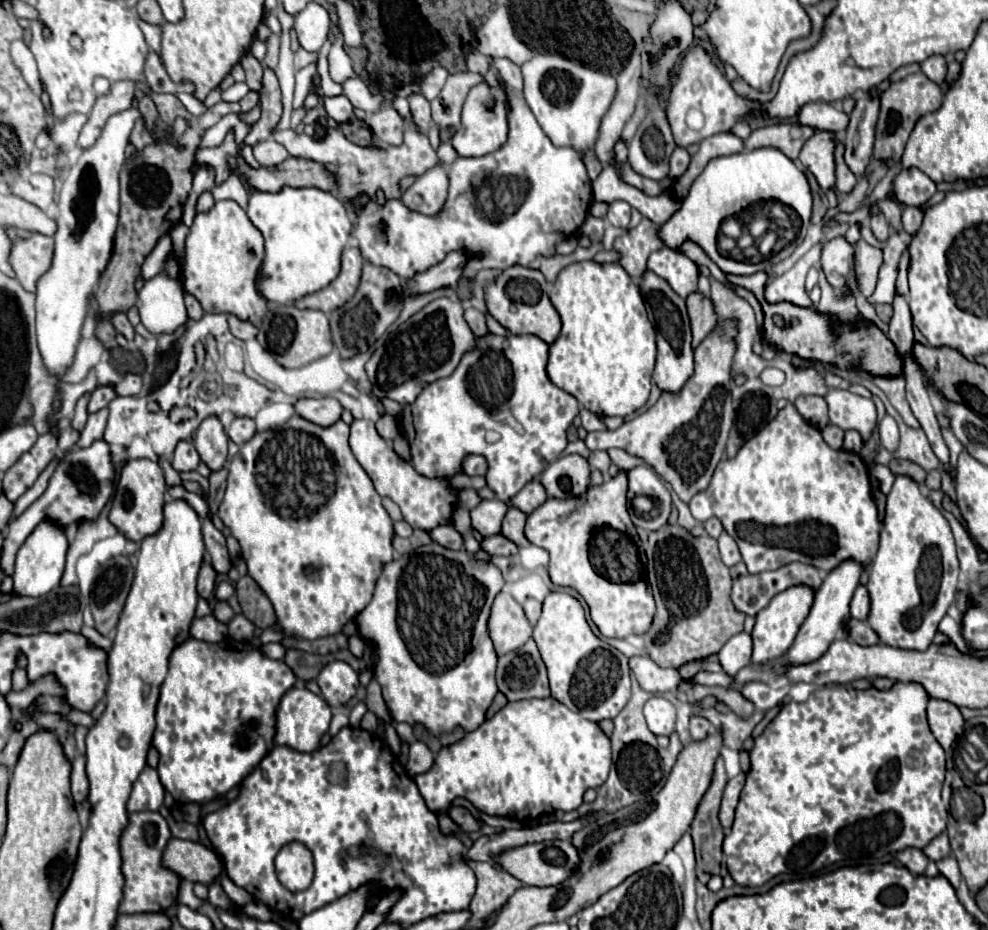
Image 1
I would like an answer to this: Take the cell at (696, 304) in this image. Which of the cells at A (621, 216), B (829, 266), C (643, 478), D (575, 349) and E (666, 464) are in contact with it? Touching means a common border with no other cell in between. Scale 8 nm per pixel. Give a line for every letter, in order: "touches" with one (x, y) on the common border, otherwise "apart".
A: apart
B: apart
C: apart
D: apart
E: touches (709, 333)

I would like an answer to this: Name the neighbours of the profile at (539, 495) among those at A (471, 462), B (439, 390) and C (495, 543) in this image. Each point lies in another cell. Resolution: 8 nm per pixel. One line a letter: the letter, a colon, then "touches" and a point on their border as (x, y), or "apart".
A: apart
B: touches (522, 488)
C: apart

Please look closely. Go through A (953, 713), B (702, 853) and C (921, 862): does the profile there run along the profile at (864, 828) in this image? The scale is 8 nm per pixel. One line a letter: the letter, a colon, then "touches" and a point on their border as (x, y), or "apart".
A: touches (932, 731)
B: touches (722, 848)
C: touches (910, 847)

